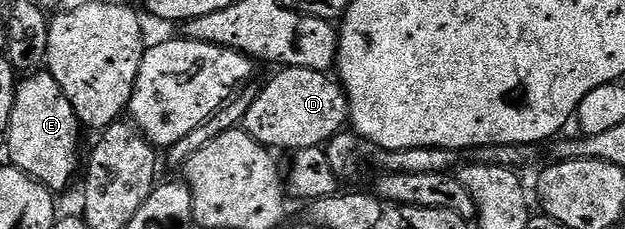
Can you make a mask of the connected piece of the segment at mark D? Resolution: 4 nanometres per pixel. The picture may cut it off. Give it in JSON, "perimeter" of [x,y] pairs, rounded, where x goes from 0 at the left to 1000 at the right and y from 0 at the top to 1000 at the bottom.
{"perimeter":[[[458,288],[442,314],[445,323],[424,380],[419,371],[413,389],[408,454],[395,472],[389,537],[389,563],[416,638],[461,664],[518,642],[522,620],[554,563],[558,533],[558,424],[531,319],[470,288]]]}

